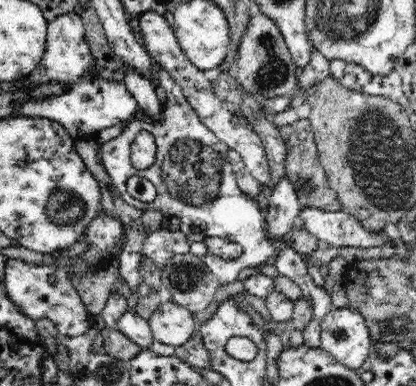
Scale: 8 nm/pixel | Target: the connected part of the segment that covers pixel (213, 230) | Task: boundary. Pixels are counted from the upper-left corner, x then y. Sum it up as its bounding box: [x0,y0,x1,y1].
[98,65,333,348]

